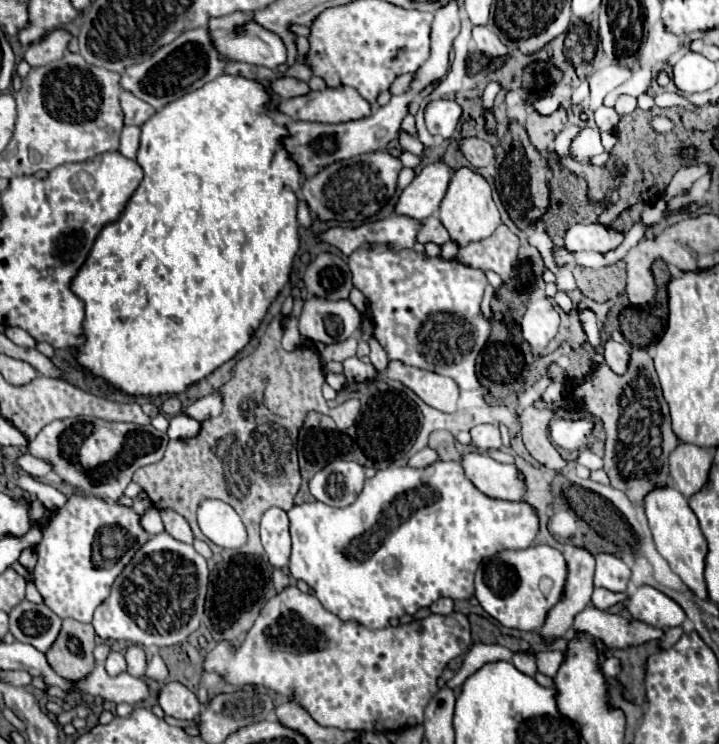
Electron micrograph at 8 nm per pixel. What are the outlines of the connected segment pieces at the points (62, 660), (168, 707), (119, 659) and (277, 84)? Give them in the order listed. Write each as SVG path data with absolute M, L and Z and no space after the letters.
M63 620L61 632L47 652L47 660L57 674L67 680L79 680L87 676L93 666L93 646L95 632L91 624L81 624L79 620Z
M179 682L165 684L157 692L157 702L167 716L173 716L173 718L185 720L185 722L195 720L201 710L201 704L199 704L195 692L191 692L189 688L185 688Z
M111 652L107 656L107 660L105 660L105 668L107 668L107 672L111 676L117 676L117 674L125 672L125 658L123 658L123 654L121 652Z
M281 76L277 80L271 82L271 90L281 96L281 98L295 98L295 96L303 96L309 92L307 82L301 82L297 78L291 76Z

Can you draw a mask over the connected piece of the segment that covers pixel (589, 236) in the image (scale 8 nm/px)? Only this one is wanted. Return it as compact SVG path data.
M575 224L565 234L565 246L569 250L597 250L607 252L621 244L623 234L603 224Z

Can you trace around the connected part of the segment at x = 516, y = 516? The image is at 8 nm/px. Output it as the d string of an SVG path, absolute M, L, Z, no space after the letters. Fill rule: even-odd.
M433 462L419 470L389 466L365 480L363 492L351 506L331 508L323 502L311 502L293 506L287 514L293 540L291 576L305 580L329 612L341 620L357 620L367 628L385 628L391 618L415 614L443 596L469 600L473 596L473 574L483 558L507 548L529 548L539 532L539 516L531 504L485 496L465 478L457 462Z

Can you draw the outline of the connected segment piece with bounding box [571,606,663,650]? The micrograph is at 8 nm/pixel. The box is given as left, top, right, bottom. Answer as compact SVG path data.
M587 606L583 612L575 616L575 622L571 626L573 632L587 632L591 638L601 640L607 650L617 648L631 648L641 646L649 640L661 640L663 630L653 628L645 622L637 622L629 616L611 614L607 610L599 610L595 606Z

